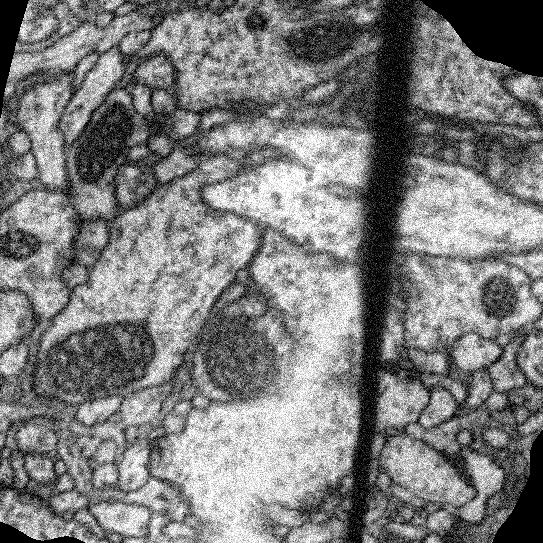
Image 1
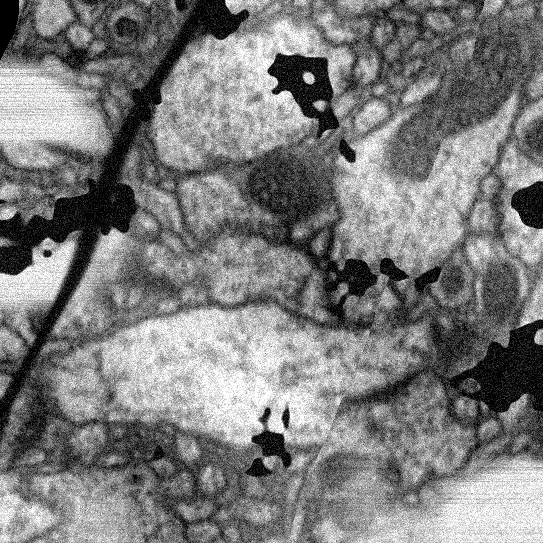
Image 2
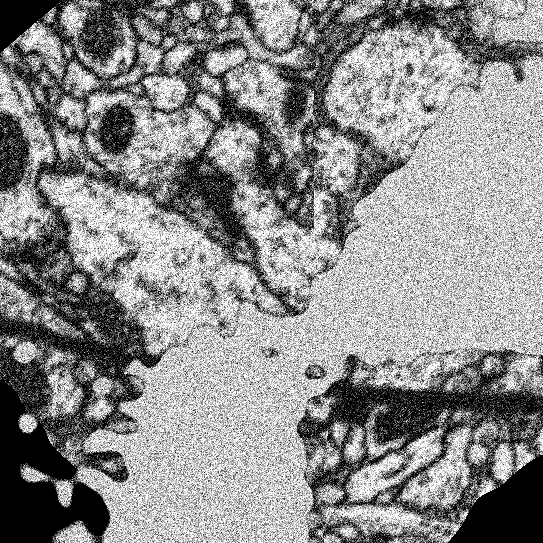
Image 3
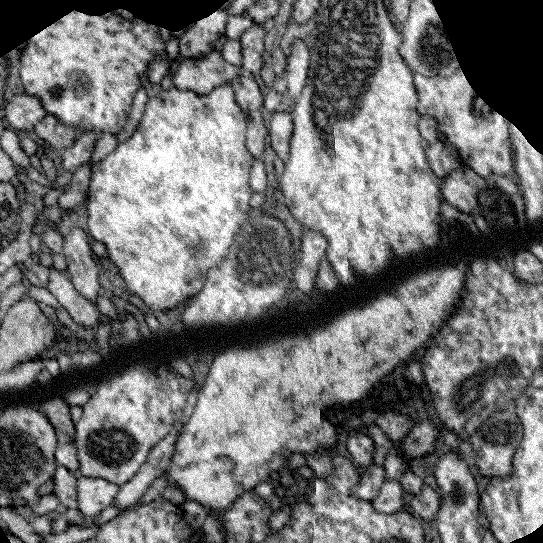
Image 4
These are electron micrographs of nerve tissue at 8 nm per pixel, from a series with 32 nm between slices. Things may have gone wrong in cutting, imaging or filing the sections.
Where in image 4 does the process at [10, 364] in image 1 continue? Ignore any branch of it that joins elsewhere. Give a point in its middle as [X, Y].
[400, 6]

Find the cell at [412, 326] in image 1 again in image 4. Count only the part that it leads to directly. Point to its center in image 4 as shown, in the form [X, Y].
[137, 401]

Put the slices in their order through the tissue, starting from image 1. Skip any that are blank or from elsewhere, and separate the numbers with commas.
1, 3, 2, 4

